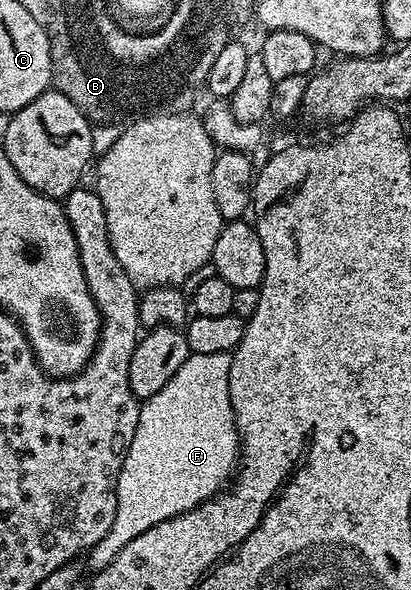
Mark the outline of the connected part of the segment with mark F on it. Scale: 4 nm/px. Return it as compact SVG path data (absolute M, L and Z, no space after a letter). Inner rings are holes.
M229 353L189 354L182 369L158 389L155 397L141 402L138 429L134 429L134 441L130 441L116 486L114 525L86 555L93 572L110 565L138 533L146 533L146 529L202 505L229 486L240 458L240 434L236 432L236 418L228 396L229 362Z

